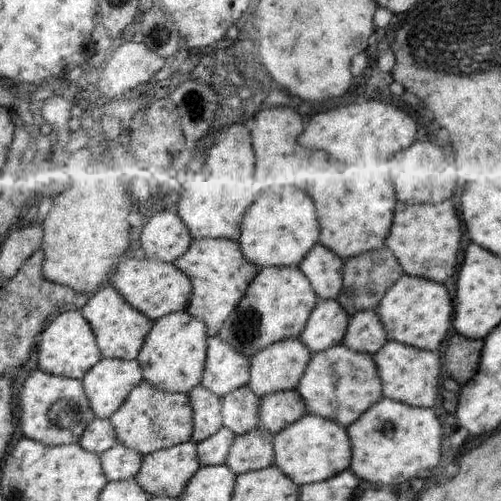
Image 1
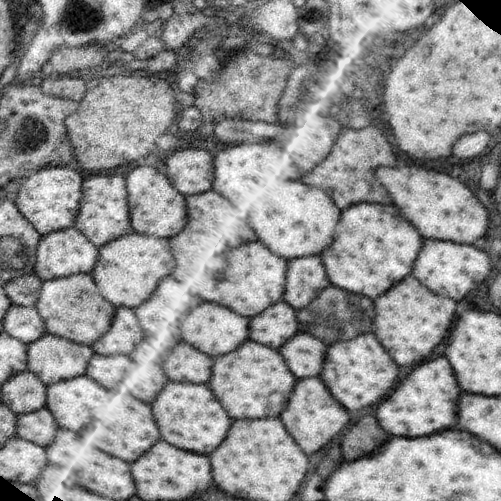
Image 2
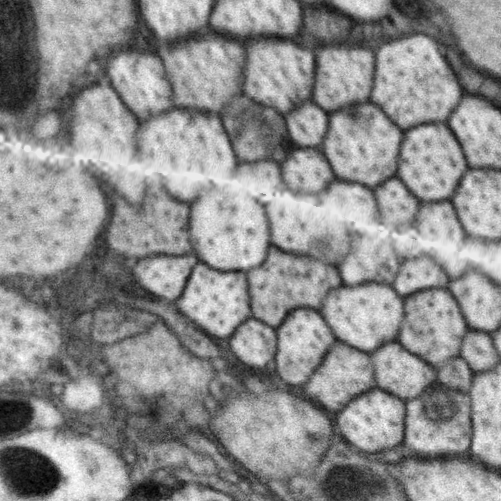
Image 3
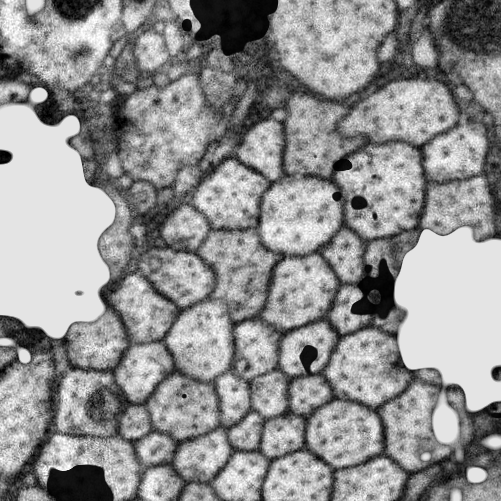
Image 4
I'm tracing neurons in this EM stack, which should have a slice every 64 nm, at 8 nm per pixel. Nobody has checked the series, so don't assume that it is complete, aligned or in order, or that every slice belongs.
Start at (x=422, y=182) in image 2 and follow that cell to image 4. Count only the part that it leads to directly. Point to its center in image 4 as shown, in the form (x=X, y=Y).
(x=415, y=111)

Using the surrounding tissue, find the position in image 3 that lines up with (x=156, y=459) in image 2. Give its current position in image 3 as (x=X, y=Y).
(x=487, y=158)

